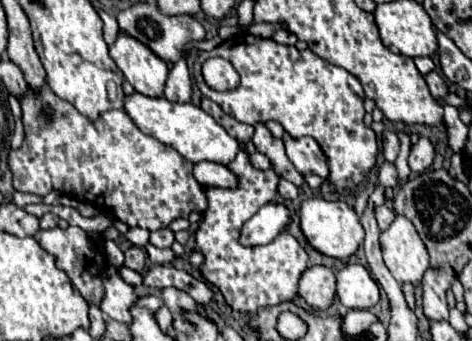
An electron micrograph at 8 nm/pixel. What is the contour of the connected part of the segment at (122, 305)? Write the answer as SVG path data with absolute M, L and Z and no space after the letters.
M106 264L106 268L104 268L104 286L106 286L106 294L104 294L104 300L100 306L102 312L106 316L110 316L112 320L130 324L132 322L130 308L138 300L134 288L130 284L126 284L120 276L120 270L110 264Z

